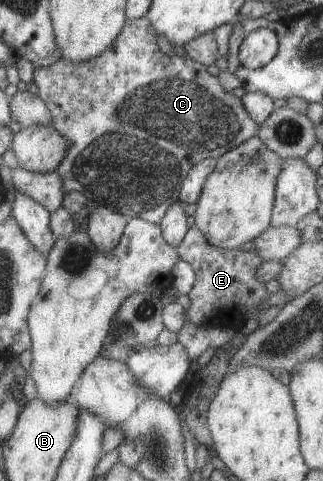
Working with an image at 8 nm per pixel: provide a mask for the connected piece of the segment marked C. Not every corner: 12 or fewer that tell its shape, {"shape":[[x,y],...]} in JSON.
{"shape":[[146,16],[35,68],[57,167],[159,224],[184,175],[256,136]]}

